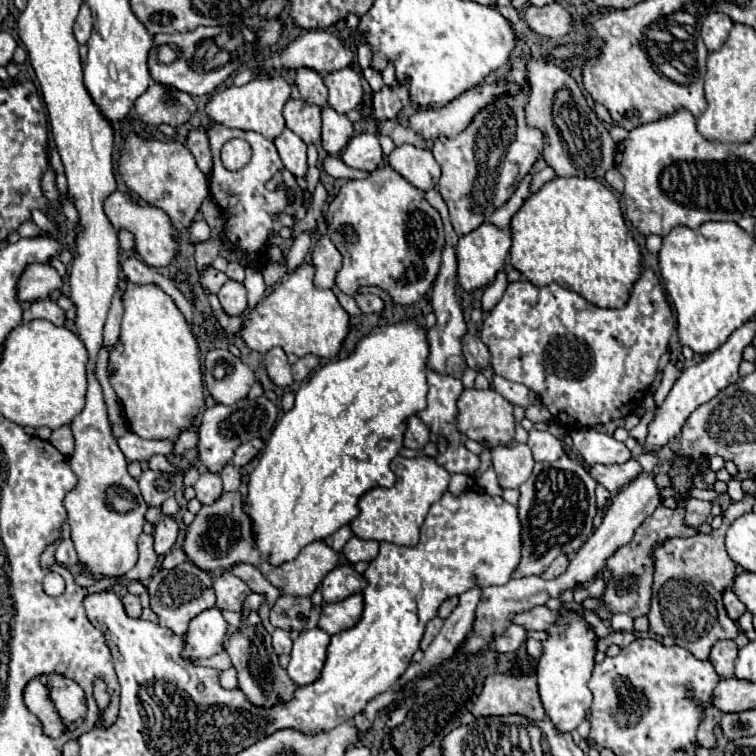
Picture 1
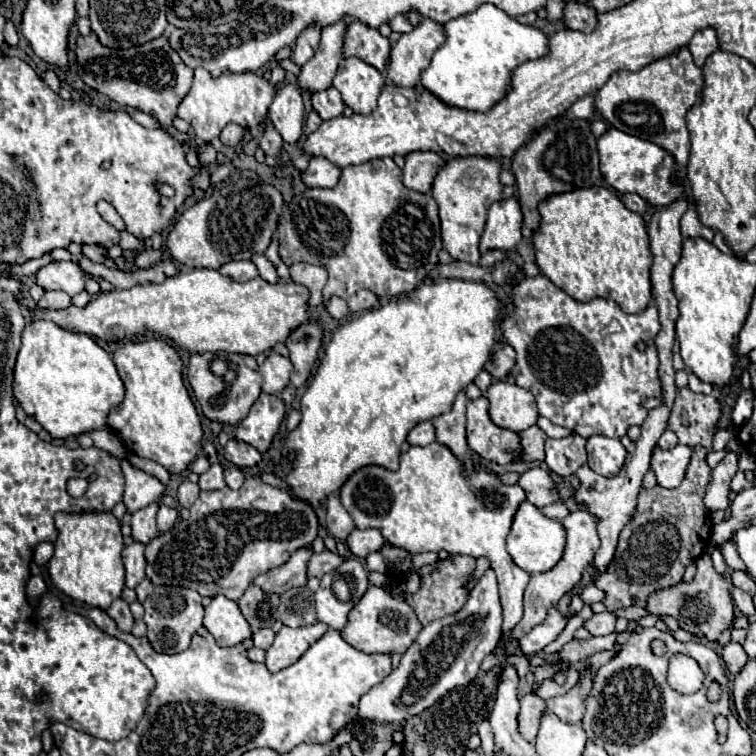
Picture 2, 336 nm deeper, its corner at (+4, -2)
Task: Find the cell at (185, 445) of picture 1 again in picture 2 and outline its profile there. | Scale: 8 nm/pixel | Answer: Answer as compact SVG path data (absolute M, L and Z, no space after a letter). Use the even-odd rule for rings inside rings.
M127 460L121 462L121 470L125 474L123 502L125 502L129 514L157 502L163 496L165 486L157 478L153 478L149 474L145 474L143 470L131 466Z

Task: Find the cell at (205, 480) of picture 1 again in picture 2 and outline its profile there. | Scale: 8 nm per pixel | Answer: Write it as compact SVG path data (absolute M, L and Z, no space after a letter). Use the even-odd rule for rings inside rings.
M213 464L205 474L199 478L199 488L201 490L219 490L225 488L225 478L223 478L223 468L219 464Z

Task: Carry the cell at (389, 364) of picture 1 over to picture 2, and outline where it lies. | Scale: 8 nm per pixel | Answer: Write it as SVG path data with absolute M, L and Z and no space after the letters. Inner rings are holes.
M447 278L447 280L437 280L437 282L425 282L425 284L417 286L413 292L405 294L403 298L399 298L397 302L389 302L387 306L381 306L381 308L377 308L377 310L367 310L363 316L359 316L359 318L355 318L355 320L343 324L343 326L335 332L331 344L325 348L325 356L323 356L323 360L321 360L321 364L319 364L319 368L317 368L317 374L313 376L313 380L309 382L305 394L301 396L301 416L303 416L303 418L301 418L301 424L299 424L299 426L285 438L285 442L283 442L283 450L285 450L285 452L289 452L289 450L295 450L295 452L297 452L297 458L295 458L295 462L293 462L293 468L291 468L291 472L287 474L287 478L285 478L287 484L291 486L291 494L293 494L295 498L307 500L311 506L317 508L319 504L323 504L323 500L325 500L331 492L339 494L341 484L343 484L355 470L359 470L361 466L379 464L379 466L391 468L391 470L399 468L399 454L401 454L399 446L405 442L409 430L411 430L415 424L423 422L423 420L431 420L431 418L435 418L435 416L441 416L441 414L449 412L451 406L453 406L453 402L455 402L457 392L465 390L465 388L477 378L477 374L485 368L485 364L491 360L491 354L505 346L505 338L497 338L497 336L495 336L495 330L497 330L499 322L501 322L501 302L499 302L497 294L495 294L487 284L483 284L483 282L459 280L459 278L451 278L451 280Z

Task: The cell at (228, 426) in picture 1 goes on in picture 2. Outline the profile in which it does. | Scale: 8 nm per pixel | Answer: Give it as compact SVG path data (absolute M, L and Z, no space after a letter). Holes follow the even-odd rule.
M261 394L257 402L251 406L245 420L239 422L235 430L235 438L247 444L255 444L261 454L265 454L279 432L279 426L285 418L285 402L279 396Z

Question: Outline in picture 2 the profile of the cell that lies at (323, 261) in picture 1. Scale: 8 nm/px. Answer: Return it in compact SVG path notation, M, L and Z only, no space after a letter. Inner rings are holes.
M293 264L291 268L291 280L297 284L303 284L309 288L309 304L319 306L321 304L321 290L327 282L327 270L313 266L313 264Z

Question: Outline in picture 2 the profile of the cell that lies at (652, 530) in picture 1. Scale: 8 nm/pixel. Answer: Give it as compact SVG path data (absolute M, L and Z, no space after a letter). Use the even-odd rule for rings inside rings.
M697 448L685 480L679 488L667 490L663 486L641 488L633 518L619 534L619 546L609 570L595 578L595 586L605 590L605 606L609 612L627 606L647 606L647 598L663 588L671 588L683 580L689 562L695 562L711 546L711 514L703 504L707 484L711 482L711 468L707 464L707 450Z

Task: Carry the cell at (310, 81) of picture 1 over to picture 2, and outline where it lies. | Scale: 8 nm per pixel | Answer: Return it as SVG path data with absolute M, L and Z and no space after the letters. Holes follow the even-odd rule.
M309 24L307 28L301 30L301 34L297 36L295 40L295 48L293 48L293 62L297 66L303 66L313 54L315 54L315 48L319 44L319 24Z

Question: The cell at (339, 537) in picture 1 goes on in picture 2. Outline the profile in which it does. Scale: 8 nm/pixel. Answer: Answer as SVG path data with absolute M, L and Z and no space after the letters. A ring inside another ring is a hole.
M329 494L329 496L327 496L325 526L327 526L327 532L329 532L335 540L341 540L341 542L345 542L347 536L355 530L353 518L347 514L347 510L343 508L343 504L339 502L339 496L335 496L335 494Z

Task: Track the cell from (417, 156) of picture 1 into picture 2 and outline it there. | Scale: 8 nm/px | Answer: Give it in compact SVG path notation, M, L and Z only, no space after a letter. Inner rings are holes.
M411 152L405 156L403 184L417 192L431 192L437 172L445 166L445 160L437 152Z

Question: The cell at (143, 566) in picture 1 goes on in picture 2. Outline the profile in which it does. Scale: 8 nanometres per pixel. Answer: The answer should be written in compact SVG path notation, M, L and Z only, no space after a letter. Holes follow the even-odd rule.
M133 542L131 546L123 548L123 564L125 564L125 586L135 588L145 578L145 546Z

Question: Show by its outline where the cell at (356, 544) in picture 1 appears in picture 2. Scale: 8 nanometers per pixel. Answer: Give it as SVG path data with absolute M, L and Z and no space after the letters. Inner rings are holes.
M355 528L351 532L351 536L347 538L347 548L351 550L351 554L359 560L363 560L367 554L371 552L379 552L385 546L385 538L379 530L375 528L367 528L367 530L359 530Z

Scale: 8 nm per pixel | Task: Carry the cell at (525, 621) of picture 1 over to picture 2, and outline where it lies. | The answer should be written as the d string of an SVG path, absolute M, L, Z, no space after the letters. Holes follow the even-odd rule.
M611 612L593 614L593 618L585 622L585 628L587 628L593 636L611 634L611 632L615 630L615 614L611 614Z

